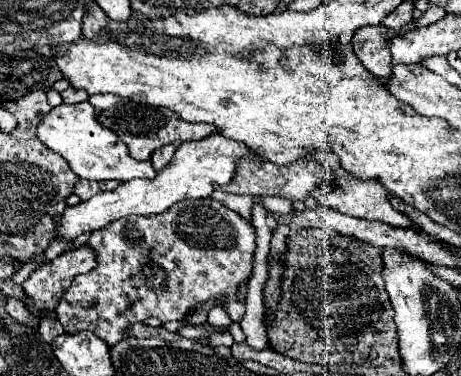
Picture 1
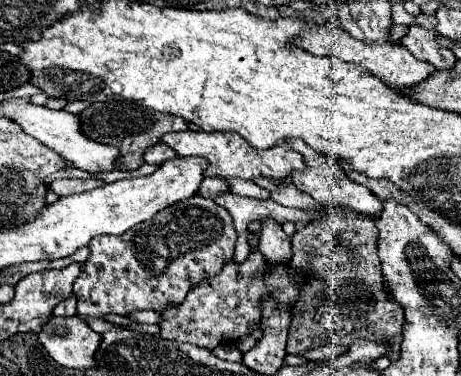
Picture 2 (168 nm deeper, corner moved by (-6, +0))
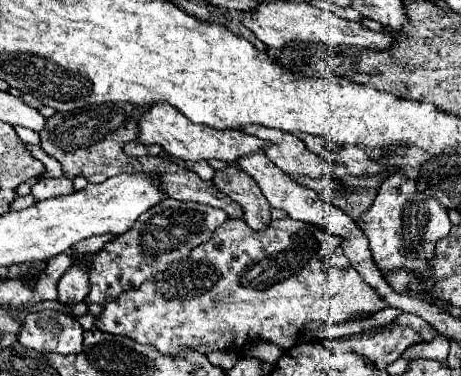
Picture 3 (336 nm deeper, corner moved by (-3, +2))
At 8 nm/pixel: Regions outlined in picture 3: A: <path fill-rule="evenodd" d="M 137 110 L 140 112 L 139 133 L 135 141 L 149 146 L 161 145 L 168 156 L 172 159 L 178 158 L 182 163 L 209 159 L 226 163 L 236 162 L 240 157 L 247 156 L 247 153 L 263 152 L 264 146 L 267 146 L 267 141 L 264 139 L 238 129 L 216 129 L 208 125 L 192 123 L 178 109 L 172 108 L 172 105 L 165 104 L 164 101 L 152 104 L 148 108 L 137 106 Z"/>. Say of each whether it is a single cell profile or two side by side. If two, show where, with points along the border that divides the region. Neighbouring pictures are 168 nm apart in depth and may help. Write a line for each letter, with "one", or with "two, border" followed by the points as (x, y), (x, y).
A: one

